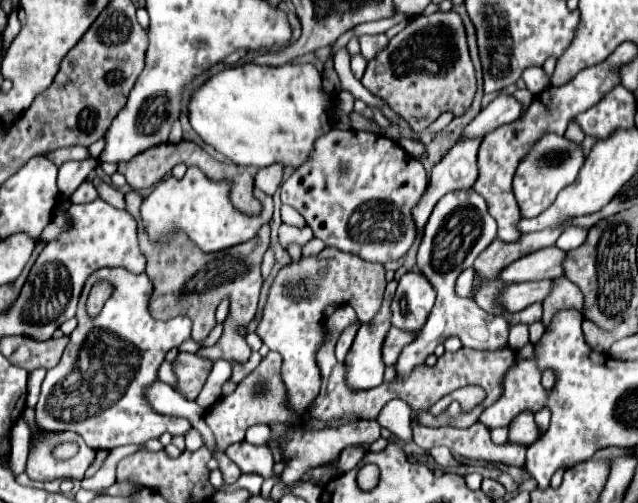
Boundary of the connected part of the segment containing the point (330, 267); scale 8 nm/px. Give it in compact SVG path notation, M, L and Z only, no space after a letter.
M324 247L318 255L292 261L282 267L272 281L262 319L256 327L258 337L270 349L282 355L280 377L286 387L288 407L304 417L320 391L320 369L316 365L316 351L324 341L324 321L328 305L350 305L362 323L372 320L382 303L386 289L384 267L380 263L364 261L352 253Z

